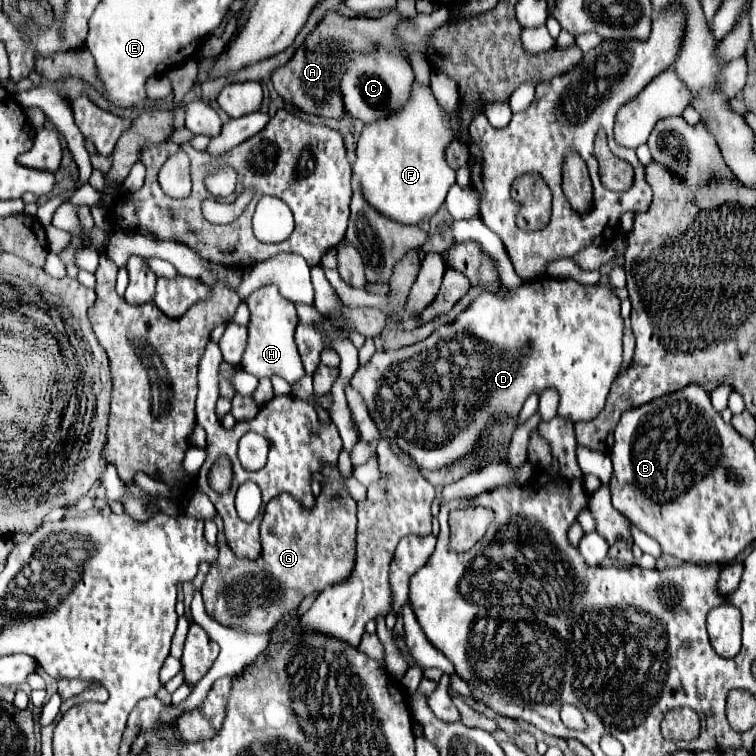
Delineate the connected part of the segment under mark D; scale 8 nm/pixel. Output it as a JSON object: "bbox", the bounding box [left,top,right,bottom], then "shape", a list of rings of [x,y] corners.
{"bbox":[350,274,622,470],"shape":[[[548,274],[538,276],[534,280],[528,280],[520,286],[512,286],[508,288],[506,296],[496,296],[494,292],[484,292],[480,294],[464,312],[460,312],[460,316],[452,322],[452,324],[444,324],[440,328],[436,328],[426,340],[410,344],[410,346],[402,346],[396,350],[378,350],[374,352],[374,356],[370,358],[370,362],[362,364],[350,386],[360,392],[360,396],[364,398],[364,404],[368,408],[368,414],[372,416],[374,424],[378,426],[380,434],[390,438],[394,444],[398,444],[406,454],[410,454],[414,458],[414,462],[420,468],[426,470],[442,470],[448,468],[450,464],[470,456],[476,452],[478,442],[482,438],[482,434],[488,430],[488,426],[494,420],[502,420],[508,422],[510,418],[518,416],[524,400],[530,394],[540,394],[546,388],[554,388],[560,396],[560,404],[558,404],[558,416],[562,418],[570,418],[572,422],[578,420],[592,420],[598,416],[598,412],[604,408],[604,400],[608,396],[610,384],[614,382],[614,378],[620,374],[622,368],[622,314],[620,314],[620,298],[614,294],[614,290],[610,288],[610,284],[594,284],[594,286],[584,286],[578,284],[572,278],[552,278]]]}

